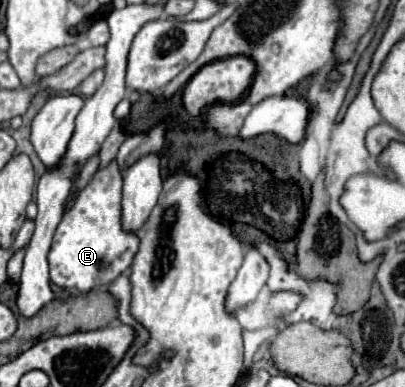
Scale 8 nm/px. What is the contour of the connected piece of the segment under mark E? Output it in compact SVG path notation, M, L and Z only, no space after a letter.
M111 160L105 168L99 168L91 182L79 192L77 206L65 212L61 224L55 230L53 244L49 250L51 282L69 290L89 292L93 288L103 288L113 282L121 272L125 272L137 250L139 236L135 232L123 230L121 216L121 182L123 172L117 160Z

